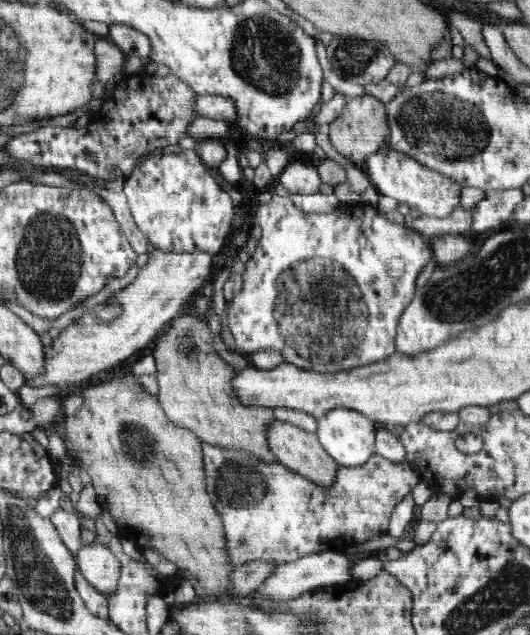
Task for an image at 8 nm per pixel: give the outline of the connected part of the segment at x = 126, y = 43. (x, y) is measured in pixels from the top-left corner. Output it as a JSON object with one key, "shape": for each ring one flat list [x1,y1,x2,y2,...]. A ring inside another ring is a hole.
{"shape":[[110,24,109,34,111,41,120,47,126,55,137,56,141,59,150,57,152,46,147,35,137,29,123,24]]}

